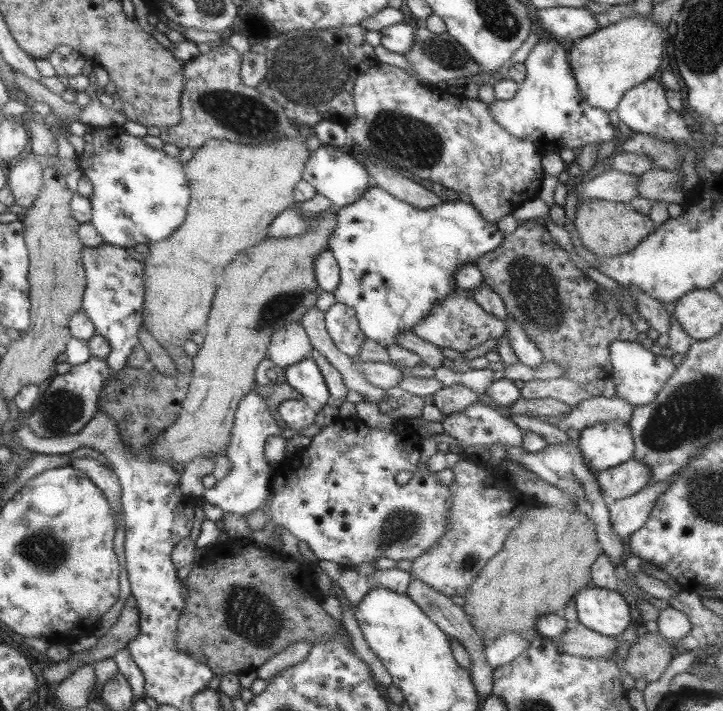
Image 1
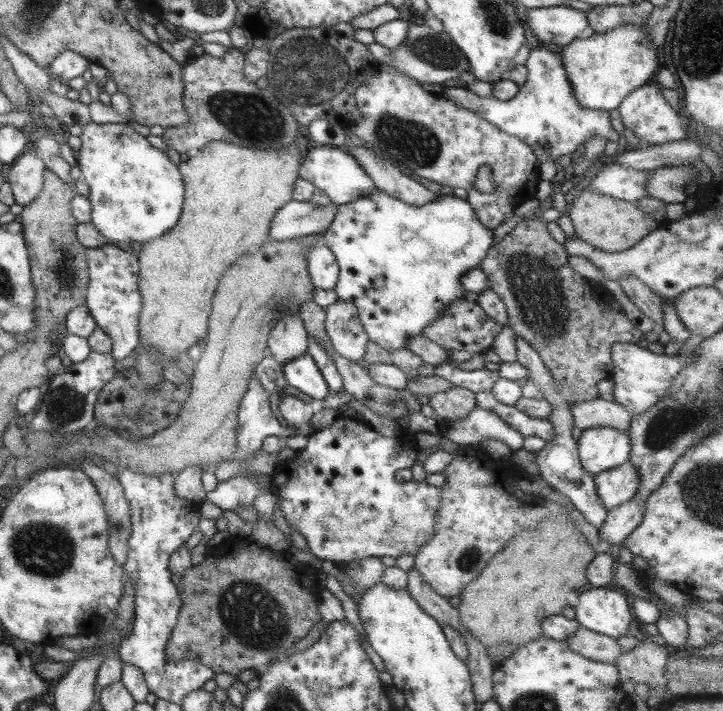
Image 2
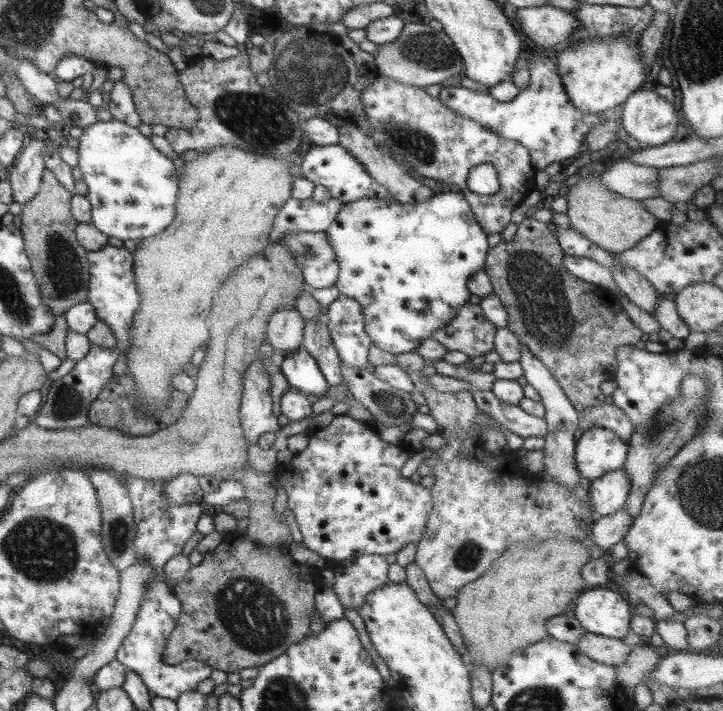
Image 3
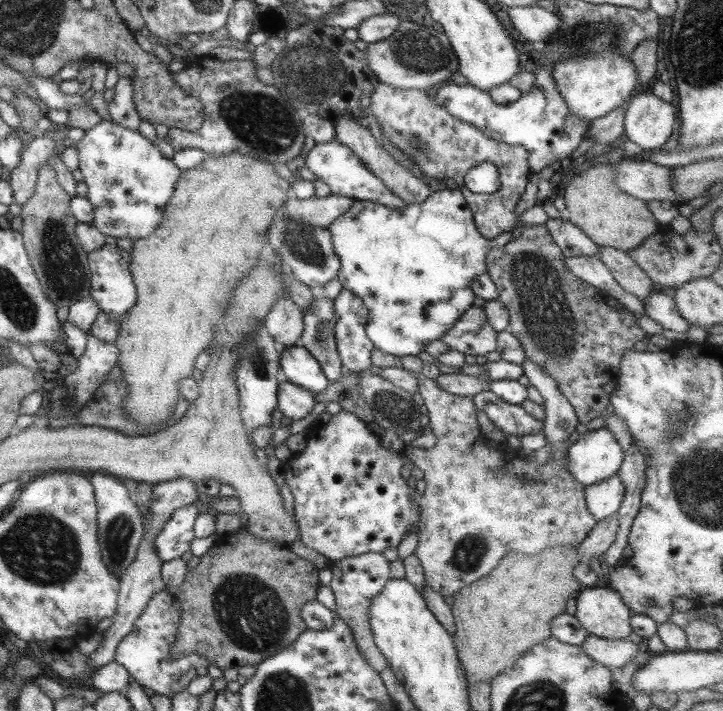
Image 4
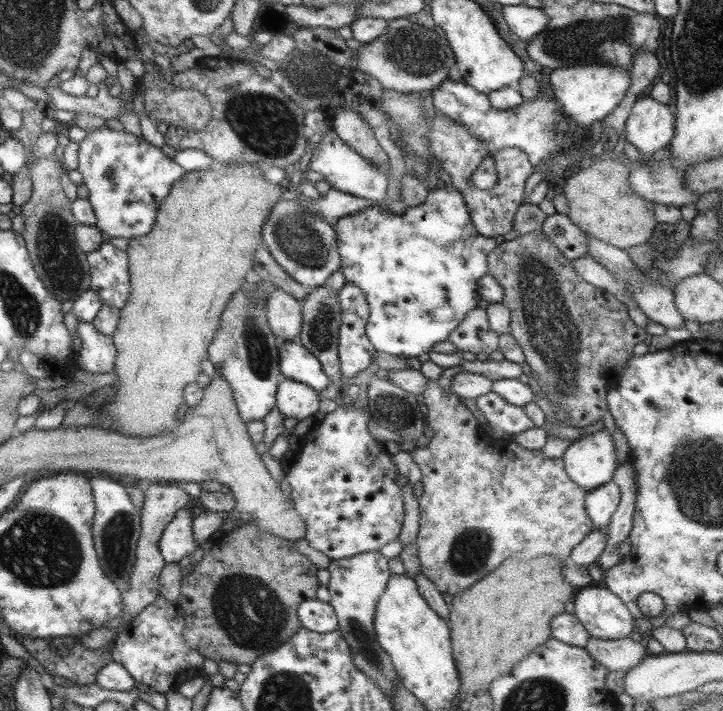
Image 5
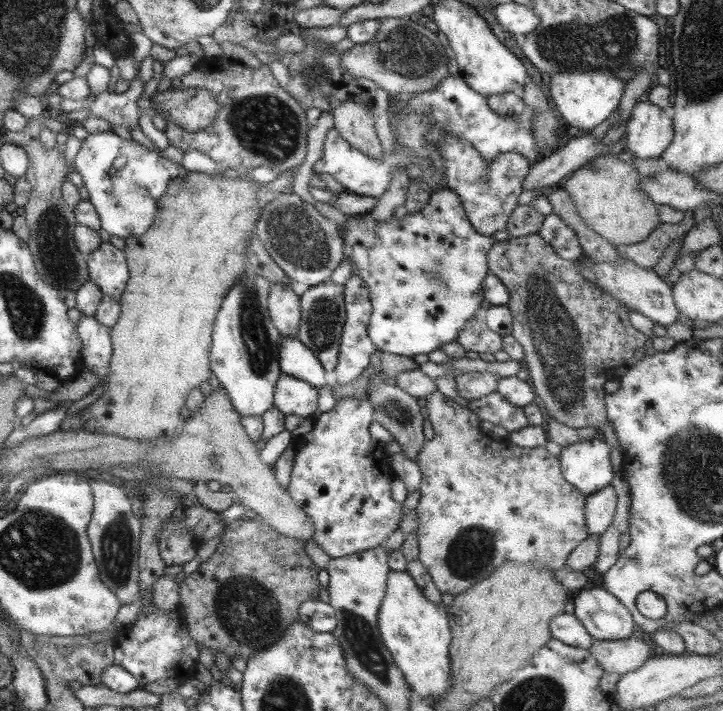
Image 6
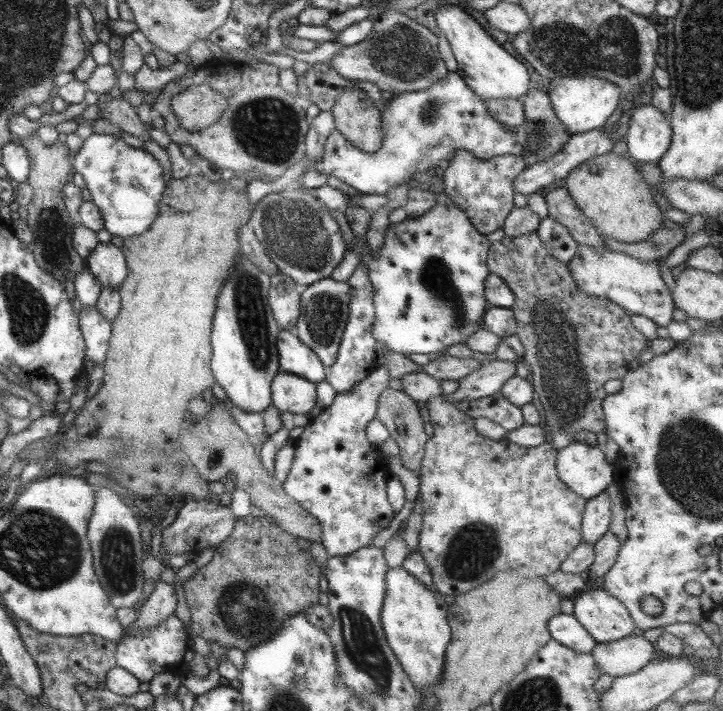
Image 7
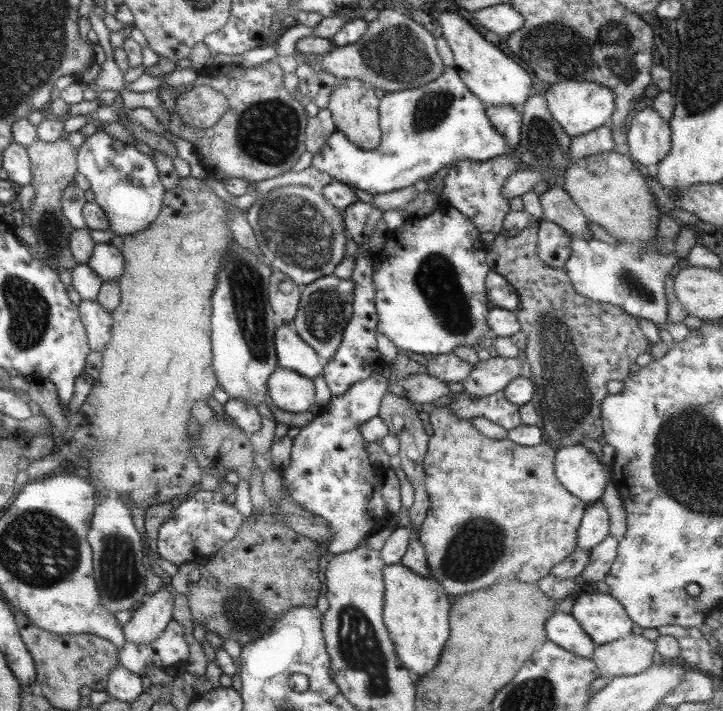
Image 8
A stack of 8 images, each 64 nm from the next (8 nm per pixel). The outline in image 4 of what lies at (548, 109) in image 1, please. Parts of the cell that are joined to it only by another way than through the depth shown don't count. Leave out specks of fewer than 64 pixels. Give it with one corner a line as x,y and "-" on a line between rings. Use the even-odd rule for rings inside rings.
538,61
533,74
535,78
532,88
526,94
521,93
520,98
512,104
494,104
488,92
483,92
475,86
458,86
452,82
438,85
434,104
443,108
456,120
475,126
486,138
523,148
529,157
528,166
531,174
537,173
570,156
585,138
589,123
569,111
551,78
549,65

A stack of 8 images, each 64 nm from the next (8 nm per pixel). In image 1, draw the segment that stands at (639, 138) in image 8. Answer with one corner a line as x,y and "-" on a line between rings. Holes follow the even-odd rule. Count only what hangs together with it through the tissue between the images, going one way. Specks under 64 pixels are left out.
645,80
642,84
637,84
634,88
627,90
614,112
619,115
619,121
627,125
632,132
655,135
659,139
675,142
690,142
689,132
683,120
683,112
673,111
665,99
666,89
655,80

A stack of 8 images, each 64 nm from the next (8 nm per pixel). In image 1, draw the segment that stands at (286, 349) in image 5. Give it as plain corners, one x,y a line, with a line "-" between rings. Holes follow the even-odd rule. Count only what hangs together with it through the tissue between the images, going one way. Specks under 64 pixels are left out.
311,357
299,361
283,370
285,382
301,394
304,400
311,398
324,405
329,394
319,368

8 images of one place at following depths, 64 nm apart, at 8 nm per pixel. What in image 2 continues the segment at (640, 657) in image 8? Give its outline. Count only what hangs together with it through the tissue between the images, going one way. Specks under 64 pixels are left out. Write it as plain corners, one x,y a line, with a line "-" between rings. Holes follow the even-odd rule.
580,625
575,633
566,639
565,644
579,653
579,656
604,663
615,664
617,656
621,654
621,646
616,644
615,639
590,632

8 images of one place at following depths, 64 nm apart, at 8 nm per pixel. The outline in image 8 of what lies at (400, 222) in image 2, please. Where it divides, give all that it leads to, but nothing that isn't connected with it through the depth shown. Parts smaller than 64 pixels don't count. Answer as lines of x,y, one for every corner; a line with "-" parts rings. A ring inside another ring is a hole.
441,200
431,214
417,219
417,224
405,221
391,234
391,238
386,238
387,254
379,262
381,266
372,271
374,307
378,318
376,334
383,334
399,353
407,350
415,354
432,355
451,353
459,346
475,346
481,339
489,337
485,324
490,306
484,288
484,280
489,272
485,260
486,245
466,216
460,216
455,208

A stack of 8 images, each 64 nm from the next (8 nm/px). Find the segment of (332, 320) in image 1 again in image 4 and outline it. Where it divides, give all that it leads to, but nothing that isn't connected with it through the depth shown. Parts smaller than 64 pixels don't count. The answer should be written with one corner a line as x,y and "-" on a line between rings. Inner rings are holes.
342,288
333,299
333,312
335,312
336,351
343,371
349,374
367,371
367,368
371,366
371,351
374,346
364,331
365,326
367,326
368,312
367,308
363,306
363,300
359,296
355,296
353,292

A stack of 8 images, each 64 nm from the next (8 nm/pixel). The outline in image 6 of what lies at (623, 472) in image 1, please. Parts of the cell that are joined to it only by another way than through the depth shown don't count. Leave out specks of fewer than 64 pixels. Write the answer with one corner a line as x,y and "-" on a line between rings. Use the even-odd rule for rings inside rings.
610,484
586,496
584,519
587,535
600,535
609,527
615,515
616,502
617,497

